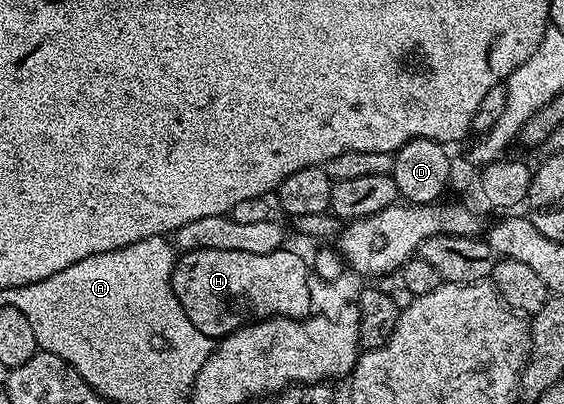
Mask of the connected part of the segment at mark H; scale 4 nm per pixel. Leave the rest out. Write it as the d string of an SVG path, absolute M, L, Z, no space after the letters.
M282 248L275 252L219 252L218 250L190 250L178 257L173 265L173 291L187 312L187 320L207 337L220 340L239 328L266 318L304 318L312 311L311 288L308 276L310 263L304 262L295 251Z

